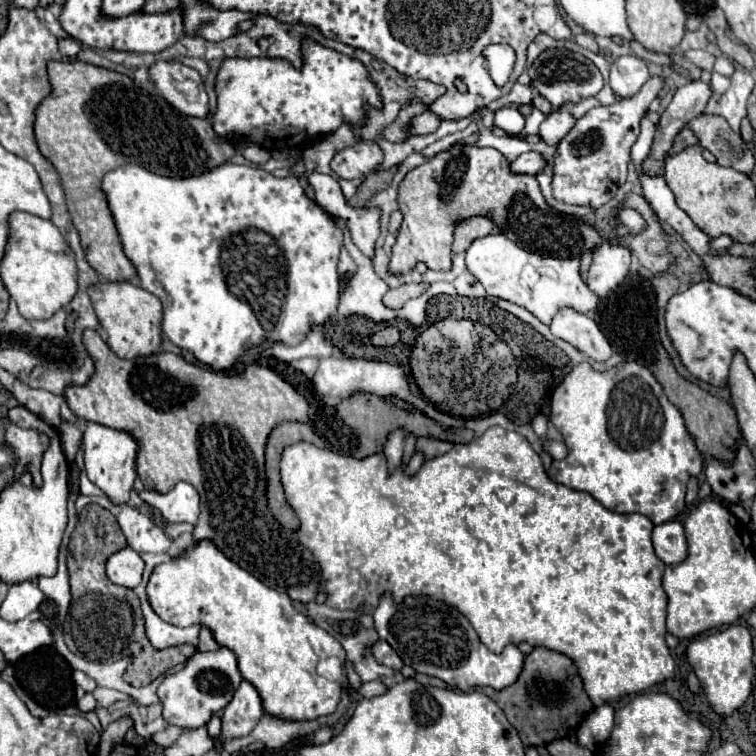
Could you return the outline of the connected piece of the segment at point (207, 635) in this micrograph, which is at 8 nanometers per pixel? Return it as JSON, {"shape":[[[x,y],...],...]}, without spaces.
{"shape":[[[201,628],[197,648],[199,648],[201,652],[207,652],[207,650],[217,650],[217,648],[219,648],[219,644],[213,640],[213,636],[211,636],[211,632],[209,632],[207,628]]]}

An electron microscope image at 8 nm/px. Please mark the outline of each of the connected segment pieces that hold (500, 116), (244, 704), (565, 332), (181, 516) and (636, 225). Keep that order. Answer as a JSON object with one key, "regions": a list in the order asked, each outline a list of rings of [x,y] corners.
{"regions":[[[[501,108],[499,112],[495,112],[495,126],[505,130],[507,134],[521,134],[525,118],[517,108]]],[[[243,680],[233,700],[225,706],[221,714],[221,720],[223,720],[221,734],[225,738],[247,736],[261,716],[263,716],[263,700],[257,688],[251,682]]],[[[561,308],[555,314],[549,328],[553,336],[567,340],[579,352],[599,362],[605,362],[613,352],[611,344],[607,342],[605,334],[599,330],[595,320],[589,318],[587,314],[577,314],[577,310]]],[[[177,482],[165,494],[143,490],[143,492],[139,492],[139,496],[147,504],[151,504],[153,508],[157,508],[167,522],[197,524],[197,518],[201,514],[197,488],[193,484],[189,484],[189,482]]],[[[617,208],[615,212],[615,218],[619,220],[621,226],[625,226],[629,230],[629,234],[639,234],[643,228],[645,228],[645,220],[641,218],[641,214],[633,208]]]]}

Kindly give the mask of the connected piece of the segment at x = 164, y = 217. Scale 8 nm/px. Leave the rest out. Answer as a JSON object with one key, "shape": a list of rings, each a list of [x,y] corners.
{"shape":[[[223,162],[221,166],[217,166],[209,172],[203,172],[199,176],[167,178],[167,176],[153,174],[137,164],[125,164],[125,166],[119,166],[117,170],[109,170],[103,176],[101,190],[107,198],[111,214],[115,218],[115,226],[117,226],[117,232],[119,232],[119,238],[123,244],[123,252],[137,270],[139,286],[145,288],[147,292],[155,294],[163,304],[163,322],[161,322],[163,336],[169,338],[181,350],[193,352],[199,362],[211,366],[213,370],[231,368],[249,346],[261,344],[263,340],[279,340],[289,346],[299,344],[311,332],[313,324],[323,324],[329,316],[333,316],[337,312],[337,304],[339,304],[337,260],[339,260],[339,248],[343,244],[343,230],[337,226],[337,222],[333,220],[333,216],[329,212],[325,212],[319,204],[315,204],[313,200],[307,198],[305,190],[301,190],[301,184],[293,174],[289,174],[287,178],[275,178],[271,172],[265,172],[263,168]]]}

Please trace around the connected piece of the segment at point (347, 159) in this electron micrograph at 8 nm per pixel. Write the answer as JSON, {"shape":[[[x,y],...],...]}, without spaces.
{"shape":[[[359,142],[343,152],[339,152],[331,168],[339,178],[359,178],[373,170],[383,160],[383,154],[375,142]]]}

